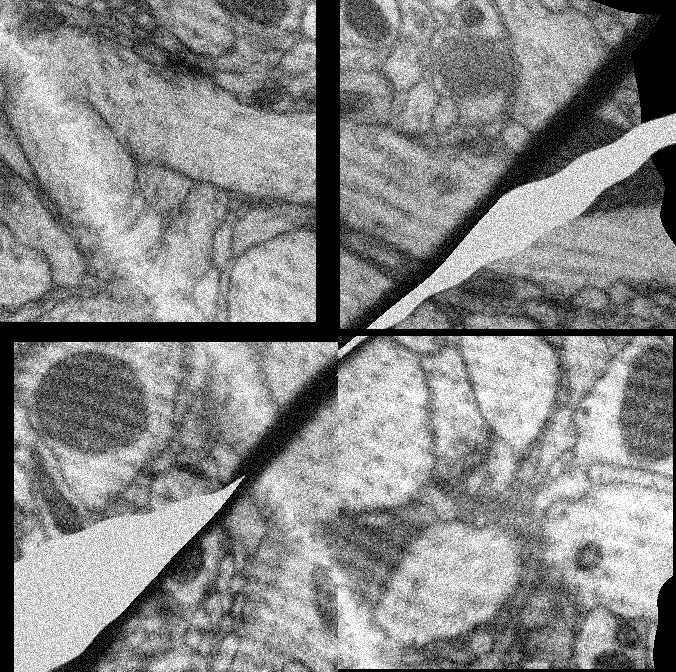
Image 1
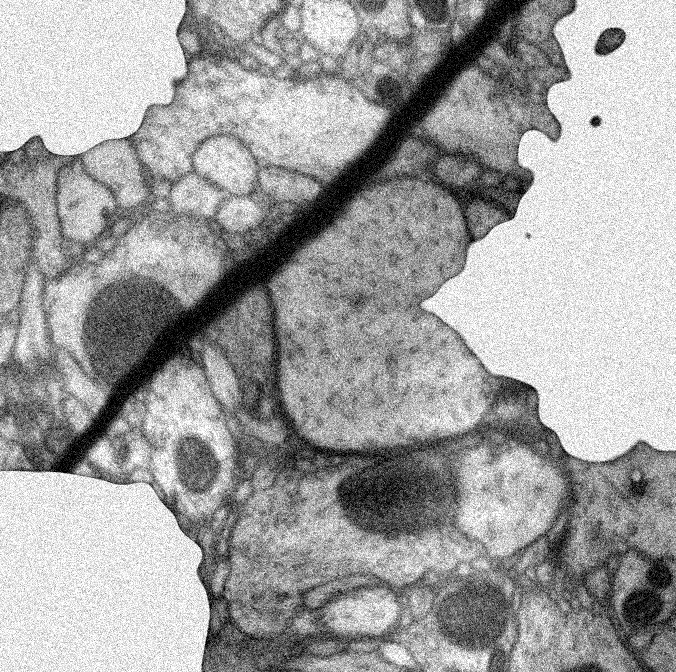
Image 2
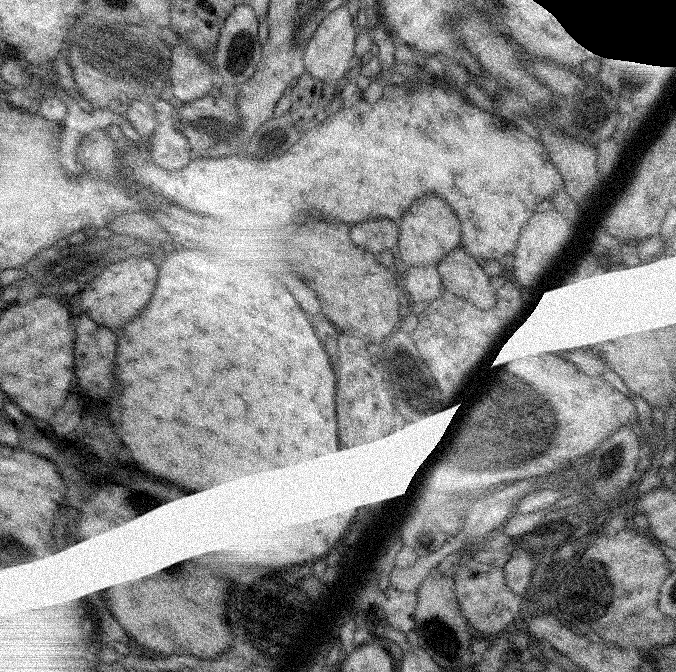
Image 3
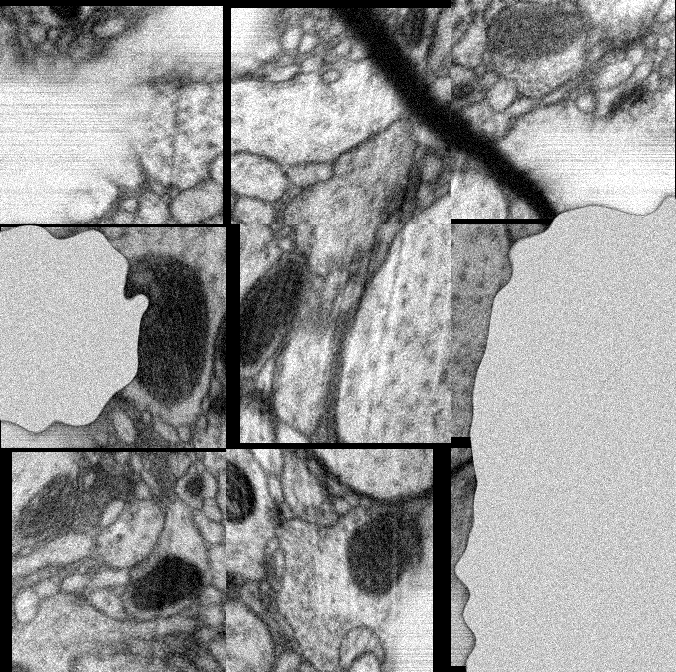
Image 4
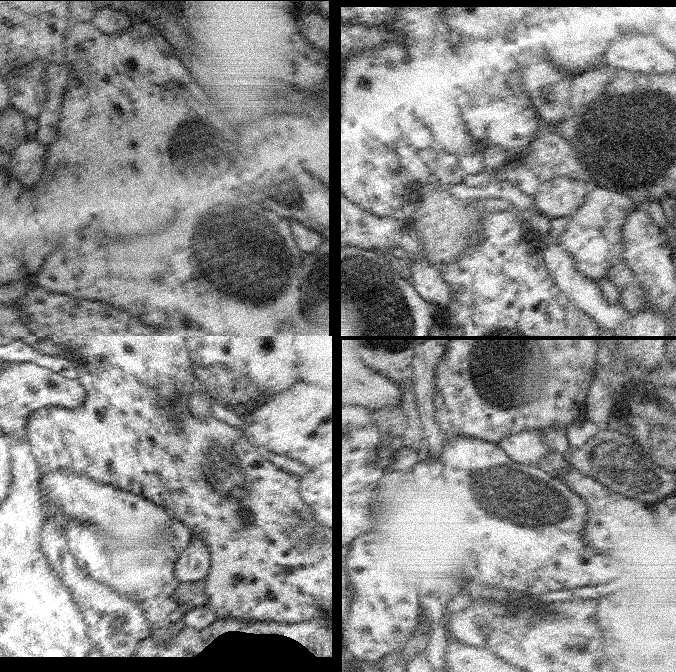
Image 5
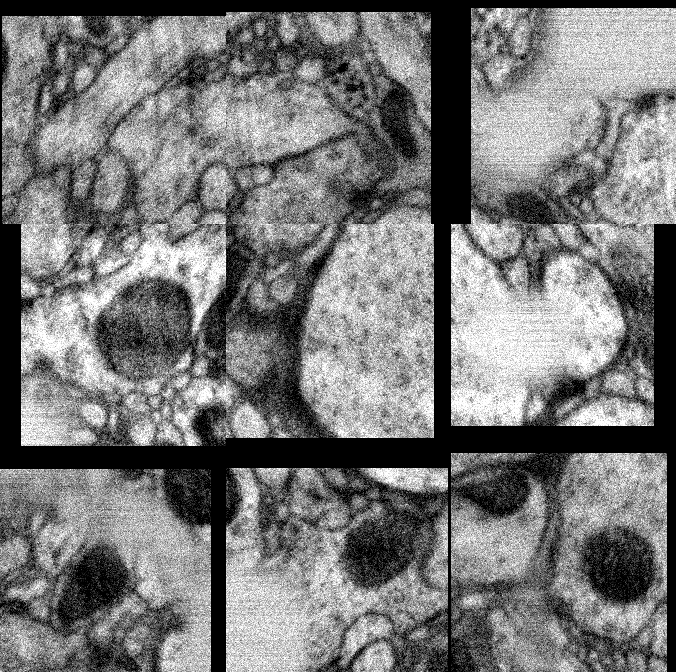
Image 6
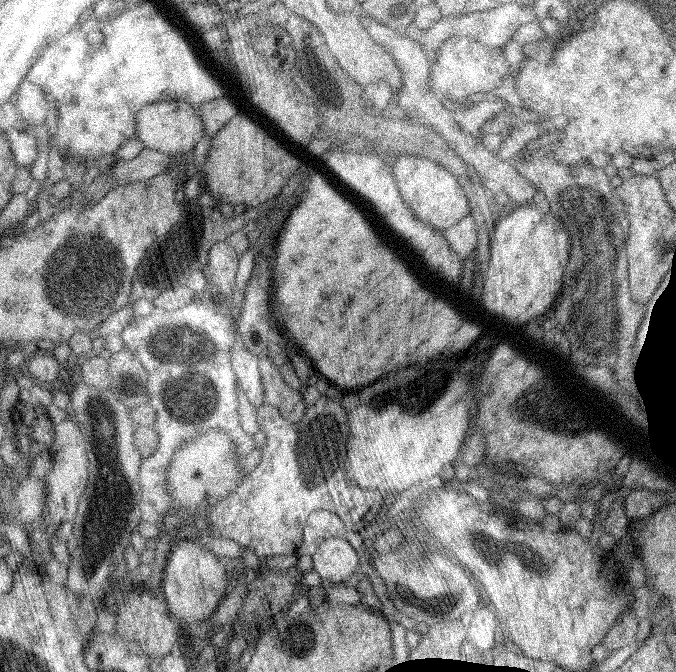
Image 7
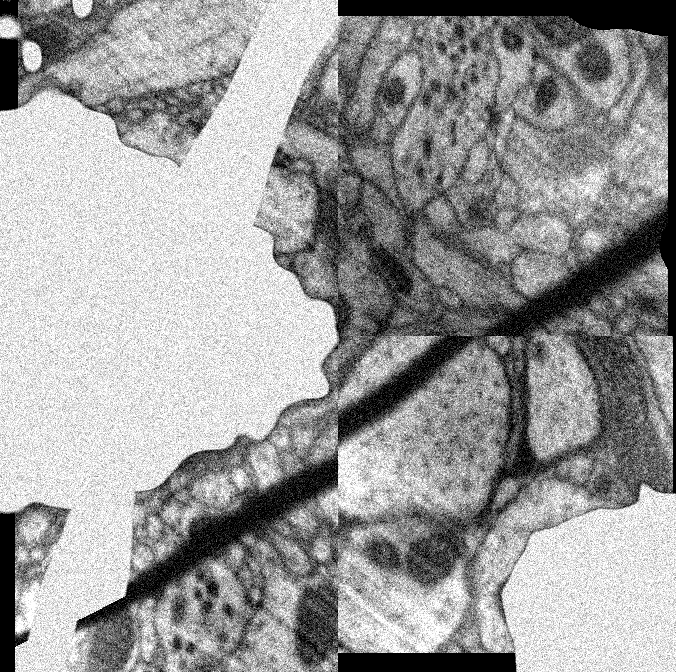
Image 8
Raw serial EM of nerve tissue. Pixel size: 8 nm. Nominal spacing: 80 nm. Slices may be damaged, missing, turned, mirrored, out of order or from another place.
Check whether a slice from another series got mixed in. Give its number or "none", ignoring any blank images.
5

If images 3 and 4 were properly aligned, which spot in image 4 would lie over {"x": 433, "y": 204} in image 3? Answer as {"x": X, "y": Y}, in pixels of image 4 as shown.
{"x": 242, "y": 151}

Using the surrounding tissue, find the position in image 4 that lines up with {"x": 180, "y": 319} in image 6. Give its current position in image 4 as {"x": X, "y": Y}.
{"x": 198, "y": 322}

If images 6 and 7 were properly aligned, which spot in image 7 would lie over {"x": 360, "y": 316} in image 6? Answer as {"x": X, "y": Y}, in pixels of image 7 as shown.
{"x": 324, "y": 252}

